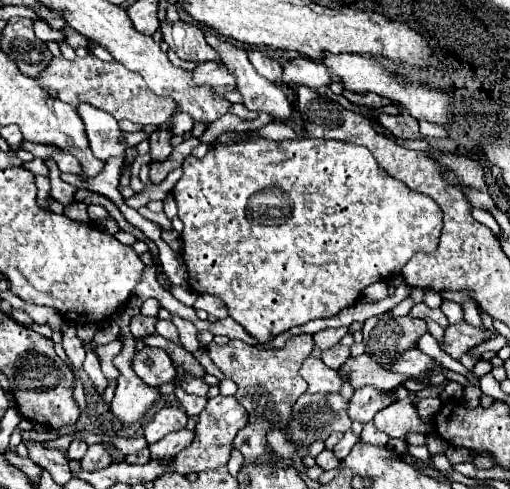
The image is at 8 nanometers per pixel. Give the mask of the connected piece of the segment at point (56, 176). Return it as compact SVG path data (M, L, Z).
M45 159L44 163L50 170L51 197L61 203L64 207L71 204L75 200L76 188L60 178L60 171L57 167L57 163L53 159Z

